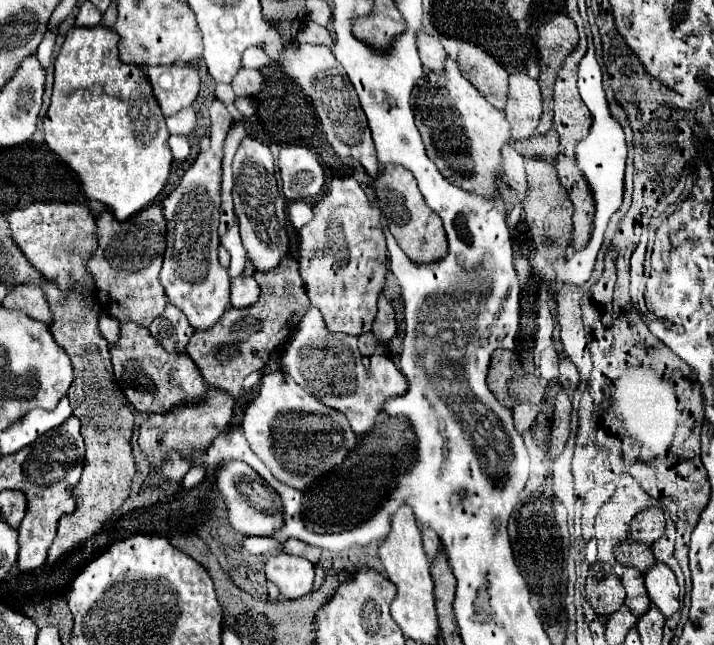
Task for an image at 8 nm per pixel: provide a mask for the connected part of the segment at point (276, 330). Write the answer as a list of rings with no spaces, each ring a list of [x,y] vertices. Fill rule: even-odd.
[[[284,256],[284,262],[270,272],[254,272],[254,278],[260,284],[260,300],[242,310],[226,310],[224,316],[208,330],[198,330],[190,338],[186,352],[200,368],[204,380],[212,386],[226,390],[232,396],[238,396],[242,382],[248,374],[260,372],[272,350],[284,340],[286,328],[296,328],[296,324],[306,314],[310,302],[304,290],[304,282],[298,274],[298,262],[292,256]]]

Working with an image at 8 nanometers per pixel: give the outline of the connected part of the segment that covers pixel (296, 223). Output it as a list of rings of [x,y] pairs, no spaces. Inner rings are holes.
[[[292,202],[288,206],[288,220],[294,228],[302,228],[312,220],[312,204],[310,202]]]

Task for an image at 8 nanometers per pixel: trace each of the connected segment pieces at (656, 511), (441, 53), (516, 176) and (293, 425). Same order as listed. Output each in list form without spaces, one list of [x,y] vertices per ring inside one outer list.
[[[652,506],[650,510],[642,510],[640,514],[636,514],[630,526],[630,536],[636,542],[644,542],[650,546],[664,534],[664,526],[666,526],[664,510],[658,506]]]
[[[420,30],[420,34],[416,34],[416,46],[418,46],[418,54],[424,68],[434,70],[434,72],[440,72],[444,68],[446,50],[442,48],[436,36],[430,36],[424,30]]]
[[[510,144],[502,150],[502,172],[516,192],[526,192],[526,178],[524,178],[524,156],[518,154]]]
[[[284,372],[262,376],[258,396],[244,410],[240,422],[252,452],[270,468],[280,482],[304,490],[316,476],[338,466],[356,444],[356,434],[342,412],[320,404]]]

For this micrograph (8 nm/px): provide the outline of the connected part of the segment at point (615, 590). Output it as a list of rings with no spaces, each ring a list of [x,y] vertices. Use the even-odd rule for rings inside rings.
[[[604,562],[590,564],[586,578],[586,600],[592,610],[600,616],[608,616],[624,604],[624,598],[624,586],[612,566]]]

